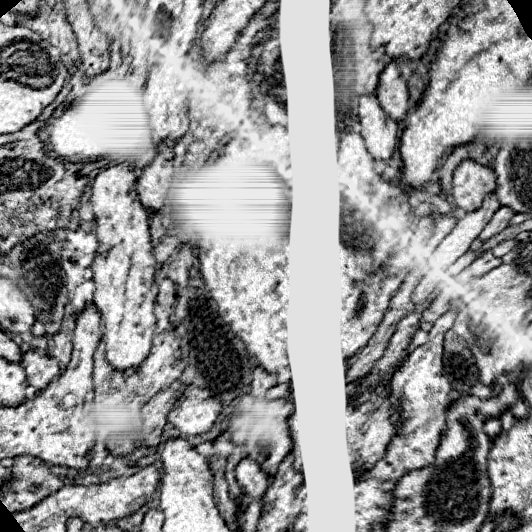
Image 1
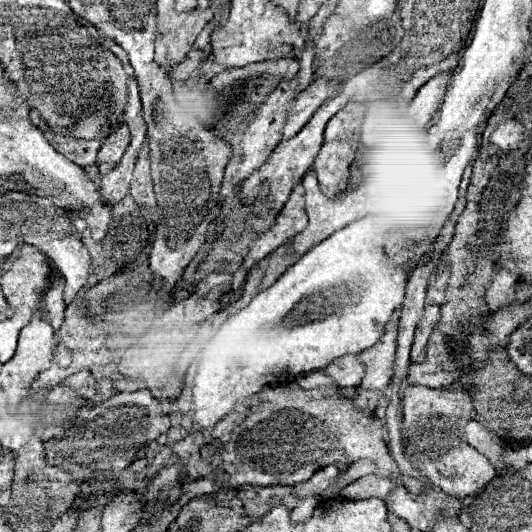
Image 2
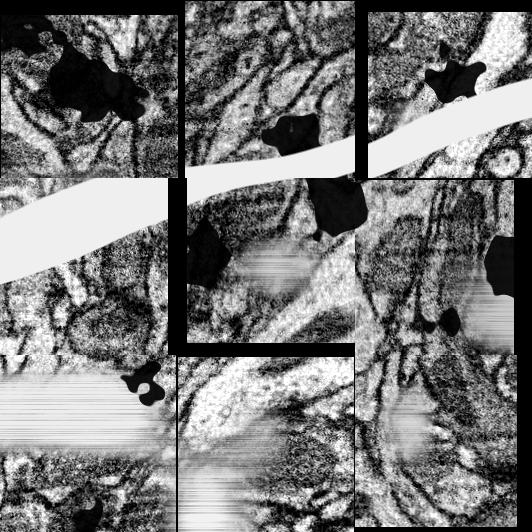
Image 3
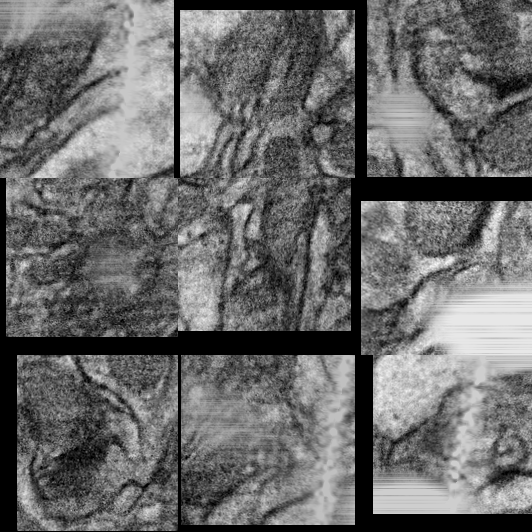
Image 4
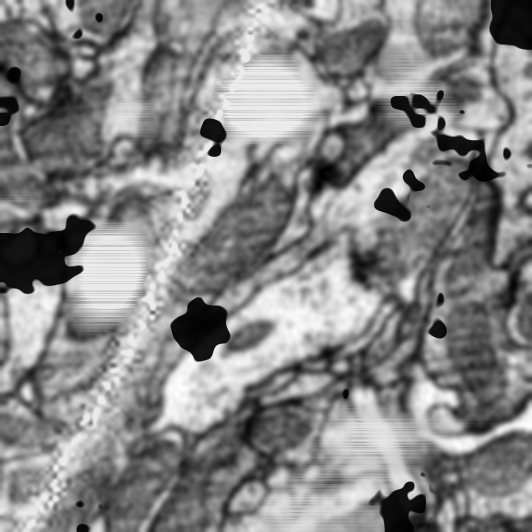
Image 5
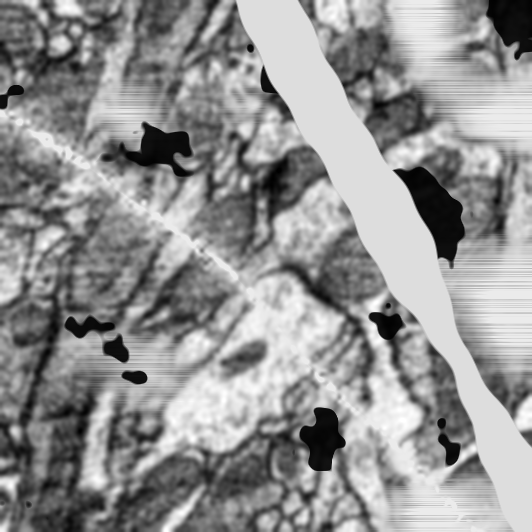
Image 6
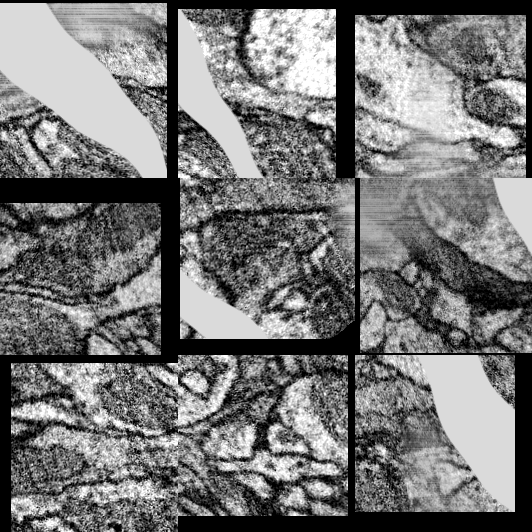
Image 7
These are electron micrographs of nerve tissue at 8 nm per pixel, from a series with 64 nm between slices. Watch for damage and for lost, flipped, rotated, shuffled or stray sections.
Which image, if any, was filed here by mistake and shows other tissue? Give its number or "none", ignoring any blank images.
1

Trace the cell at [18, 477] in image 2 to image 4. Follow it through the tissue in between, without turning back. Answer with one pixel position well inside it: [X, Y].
[24, 330]

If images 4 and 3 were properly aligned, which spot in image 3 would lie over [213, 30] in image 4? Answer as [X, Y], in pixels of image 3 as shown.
[363, 231]

